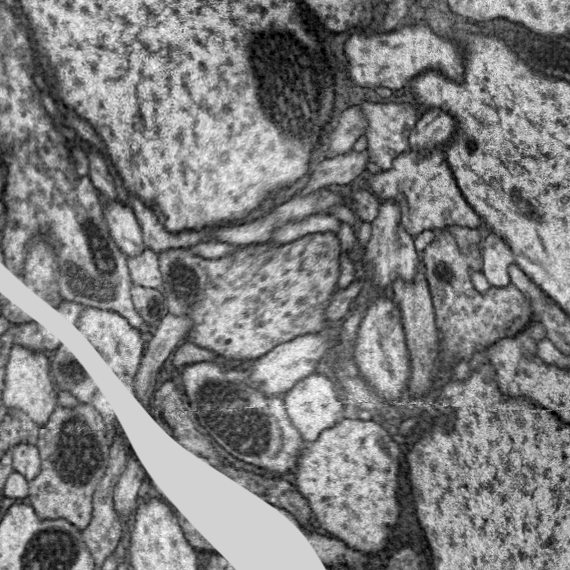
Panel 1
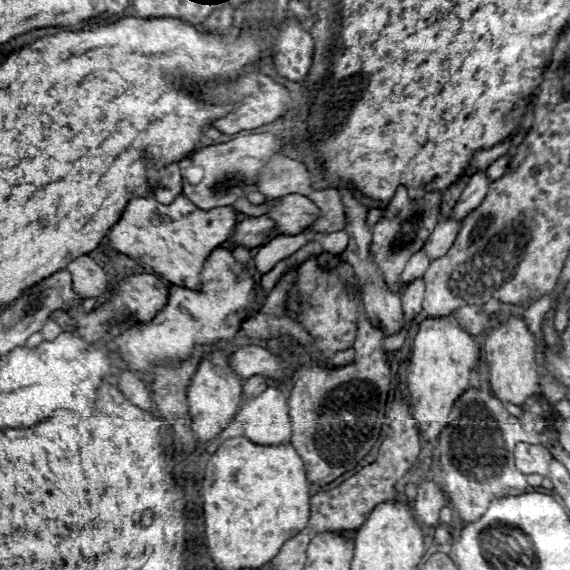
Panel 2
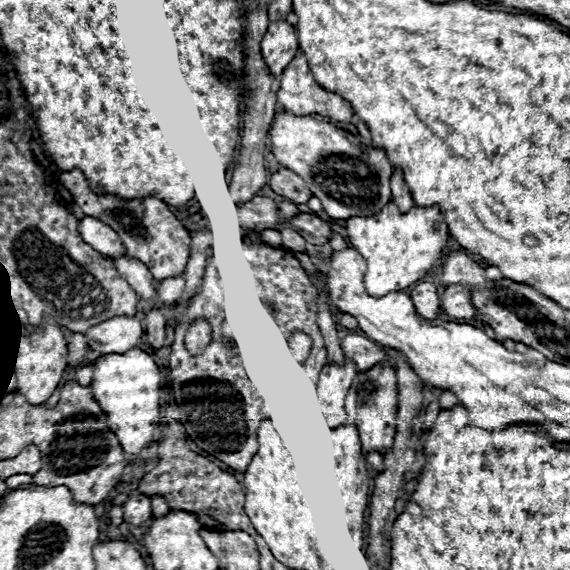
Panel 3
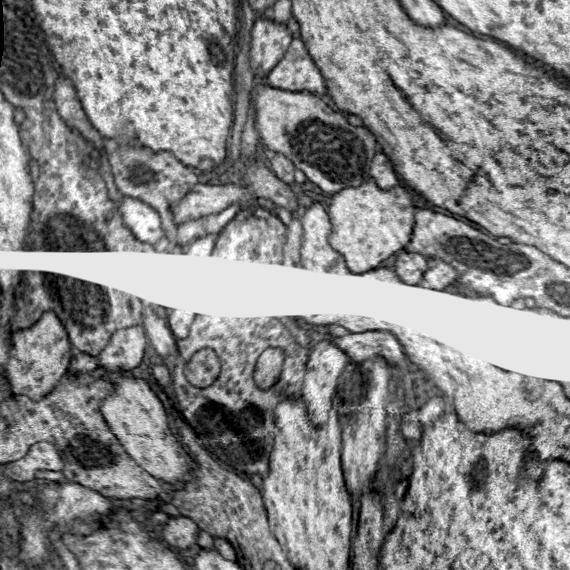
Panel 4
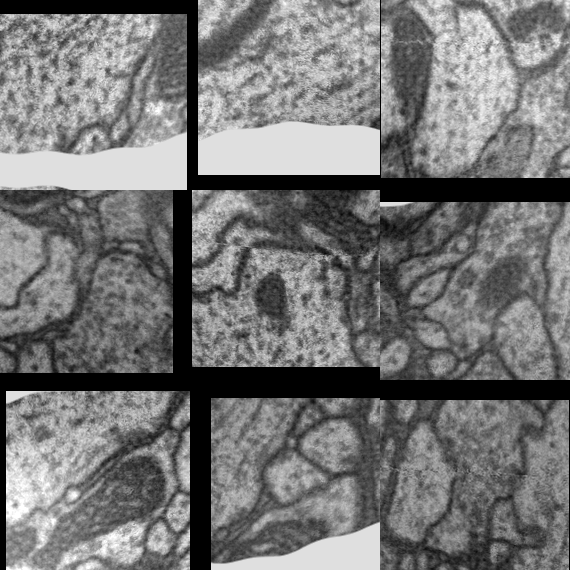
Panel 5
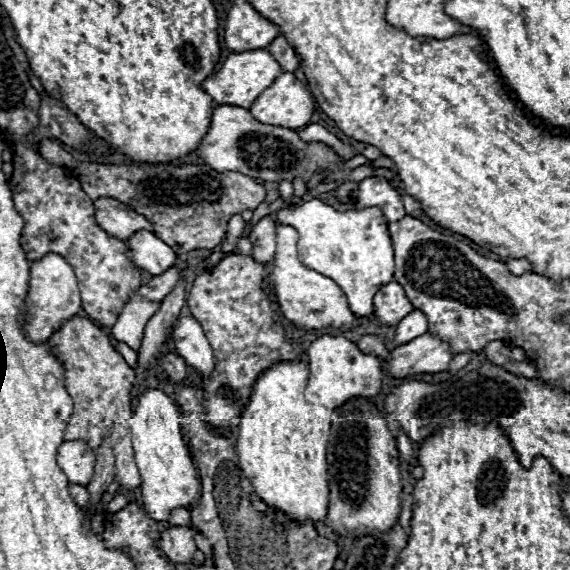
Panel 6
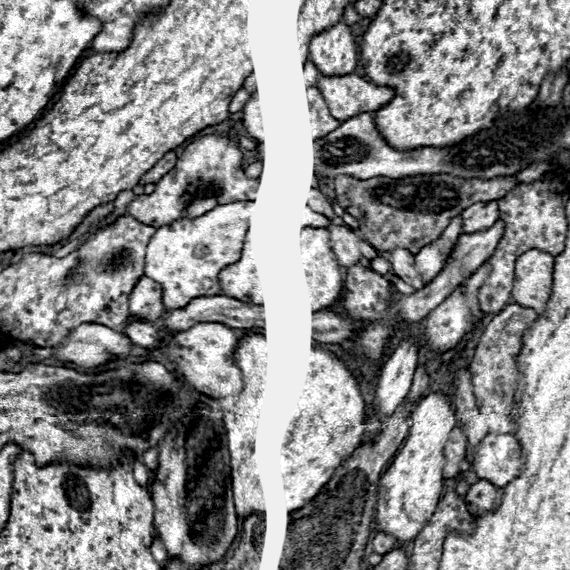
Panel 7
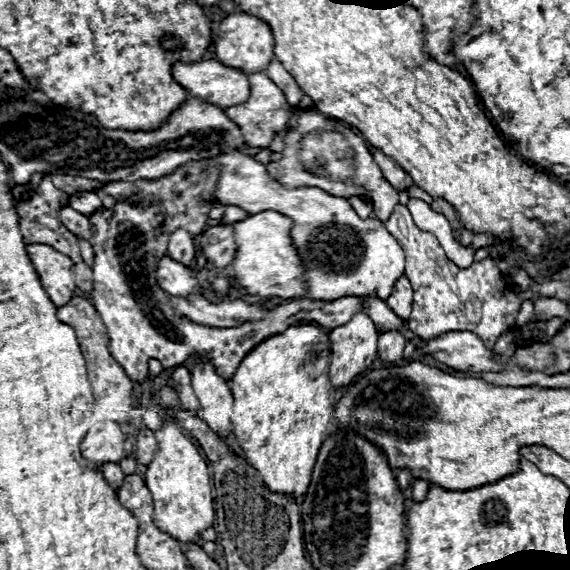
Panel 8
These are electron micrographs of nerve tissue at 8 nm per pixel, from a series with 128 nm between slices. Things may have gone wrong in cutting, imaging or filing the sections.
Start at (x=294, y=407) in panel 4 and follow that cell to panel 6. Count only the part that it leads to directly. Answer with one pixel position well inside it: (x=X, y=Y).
(x=281, y=440)

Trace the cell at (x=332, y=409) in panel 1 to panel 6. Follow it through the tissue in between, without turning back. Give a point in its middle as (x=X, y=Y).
(x=336, y=370)

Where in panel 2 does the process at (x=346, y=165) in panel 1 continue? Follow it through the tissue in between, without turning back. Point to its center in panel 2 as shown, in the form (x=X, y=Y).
(x=295, y=215)

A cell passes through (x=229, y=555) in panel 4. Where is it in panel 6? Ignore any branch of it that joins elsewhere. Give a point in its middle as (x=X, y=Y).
(x=177, y=544)

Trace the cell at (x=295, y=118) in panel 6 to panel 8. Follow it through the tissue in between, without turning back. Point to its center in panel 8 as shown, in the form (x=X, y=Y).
(x=265, y=113)

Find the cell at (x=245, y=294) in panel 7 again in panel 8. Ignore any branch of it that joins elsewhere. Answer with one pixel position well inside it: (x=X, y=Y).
(x=266, y=268)

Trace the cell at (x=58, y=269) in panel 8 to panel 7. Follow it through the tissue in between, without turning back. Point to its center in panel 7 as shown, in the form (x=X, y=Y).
(x=535, y=277)

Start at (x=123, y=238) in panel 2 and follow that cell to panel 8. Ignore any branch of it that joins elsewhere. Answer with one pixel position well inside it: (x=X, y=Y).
(x=353, y=255)

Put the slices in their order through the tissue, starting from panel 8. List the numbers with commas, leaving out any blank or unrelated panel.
8, 7, 6, 5, 4, 3, 2, 1

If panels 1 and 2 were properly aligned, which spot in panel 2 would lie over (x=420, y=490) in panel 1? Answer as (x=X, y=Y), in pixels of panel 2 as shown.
(x=183, y=514)

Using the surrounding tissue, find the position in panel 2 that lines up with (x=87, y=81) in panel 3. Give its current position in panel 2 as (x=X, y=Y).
(x=473, y=66)

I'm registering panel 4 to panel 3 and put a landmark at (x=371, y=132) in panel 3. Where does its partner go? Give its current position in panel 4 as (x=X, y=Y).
(x=358, y=112)

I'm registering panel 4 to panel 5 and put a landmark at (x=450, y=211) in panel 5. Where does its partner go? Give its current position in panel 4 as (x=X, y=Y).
(x=138, y=155)

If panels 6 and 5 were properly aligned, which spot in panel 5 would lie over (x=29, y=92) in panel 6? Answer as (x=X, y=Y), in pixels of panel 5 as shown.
(x=154, y=76)

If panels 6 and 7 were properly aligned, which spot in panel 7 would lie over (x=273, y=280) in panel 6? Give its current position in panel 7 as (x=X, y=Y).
(x=321, y=278)

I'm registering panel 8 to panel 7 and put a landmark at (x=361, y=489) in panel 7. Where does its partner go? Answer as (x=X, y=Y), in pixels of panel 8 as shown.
(x=221, y=475)

